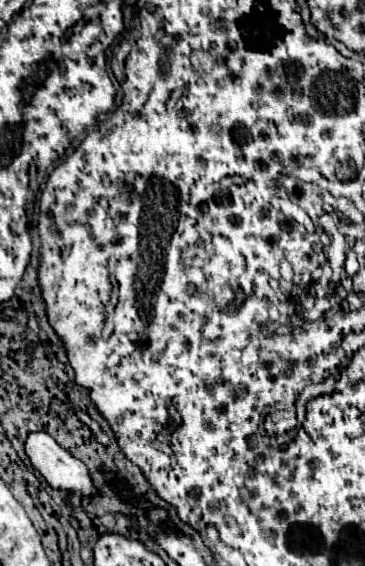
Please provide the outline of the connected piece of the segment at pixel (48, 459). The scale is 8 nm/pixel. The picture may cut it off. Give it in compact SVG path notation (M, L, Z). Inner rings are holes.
M29 434L25 442L25 452L33 468L41 472L49 486L85 498L99 494L87 466L73 454L69 454L65 448L61 448L49 434Z

